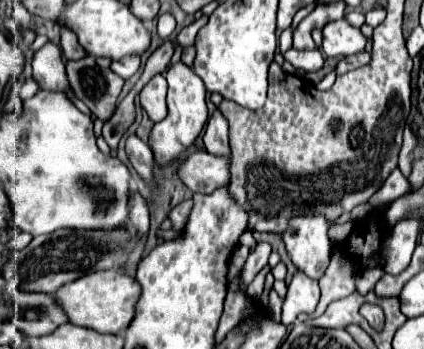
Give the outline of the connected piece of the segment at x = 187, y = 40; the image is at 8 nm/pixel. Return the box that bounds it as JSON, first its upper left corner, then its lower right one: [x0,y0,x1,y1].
[177,16,207,46]

